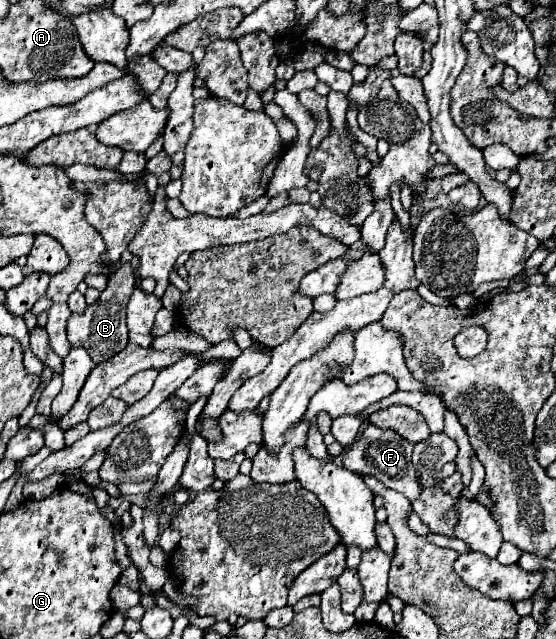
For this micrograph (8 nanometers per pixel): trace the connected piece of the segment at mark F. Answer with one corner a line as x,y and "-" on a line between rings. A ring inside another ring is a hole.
368,424
368,428
362,432
358,442
352,442
350,446
344,446
344,466
352,472
364,474
364,476
374,476
380,482
384,482
388,488
402,492
408,500
414,500
420,494
420,486
416,480
416,468
412,464
412,450
414,444
404,440
392,430
382,430
376,428
374,424

